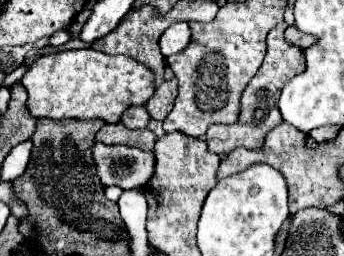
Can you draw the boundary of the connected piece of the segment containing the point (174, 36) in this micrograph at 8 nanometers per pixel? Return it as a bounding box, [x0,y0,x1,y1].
[160,23,190,57]

